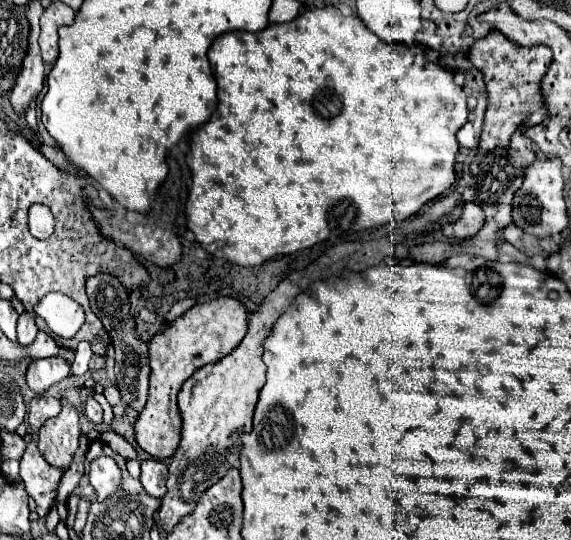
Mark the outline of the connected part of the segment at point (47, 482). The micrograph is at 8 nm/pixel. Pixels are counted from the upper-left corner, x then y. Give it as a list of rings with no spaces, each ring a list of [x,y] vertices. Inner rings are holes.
[[[30,441],[22,459],[20,459],[20,475],[26,485],[28,495],[36,501],[36,513],[42,521],[52,505],[58,499],[58,483],[62,477],[62,469],[52,467],[36,449],[36,441]]]

